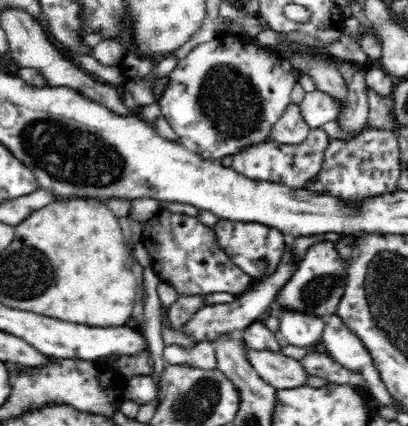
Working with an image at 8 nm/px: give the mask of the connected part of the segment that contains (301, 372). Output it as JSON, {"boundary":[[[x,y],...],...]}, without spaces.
{"boundary":[[[247,345],[249,364],[269,385],[277,390],[303,387],[311,375],[299,360],[273,351],[257,351]]]}

